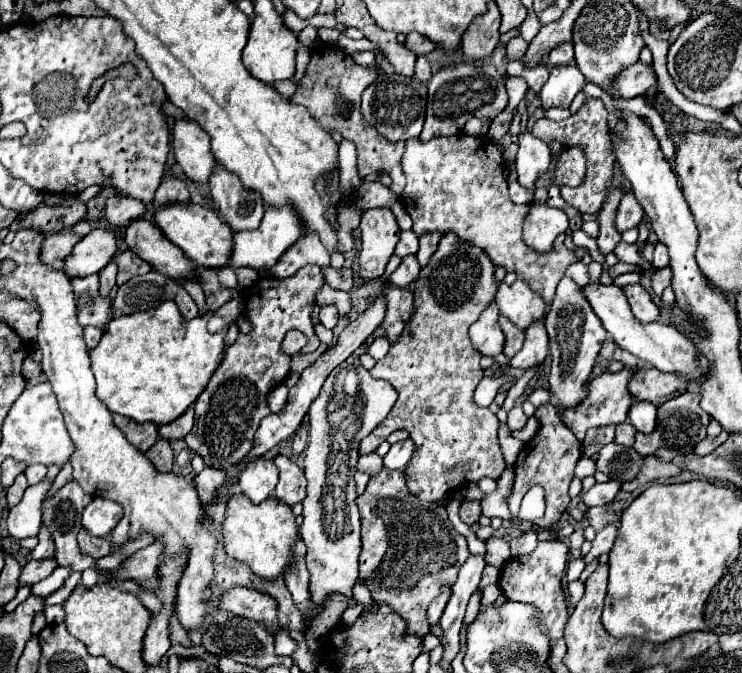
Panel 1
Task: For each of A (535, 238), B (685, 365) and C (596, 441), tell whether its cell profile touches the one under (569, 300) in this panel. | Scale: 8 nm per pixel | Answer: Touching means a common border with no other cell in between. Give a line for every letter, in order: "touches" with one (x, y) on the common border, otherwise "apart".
A: apart
B: touches (594, 312)
C: apart

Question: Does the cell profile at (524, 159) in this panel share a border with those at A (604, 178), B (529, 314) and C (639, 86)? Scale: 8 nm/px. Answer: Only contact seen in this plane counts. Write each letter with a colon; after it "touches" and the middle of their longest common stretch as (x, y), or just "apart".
A: touches (538, 138)
B: apart
C: apart

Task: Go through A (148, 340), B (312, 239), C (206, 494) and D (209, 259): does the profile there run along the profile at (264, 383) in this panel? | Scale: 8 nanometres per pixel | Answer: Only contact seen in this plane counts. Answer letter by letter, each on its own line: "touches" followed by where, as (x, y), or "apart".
A: touches (211, 376)
B: touches (293, 273)
C: touches (216, 468)
D: apart

